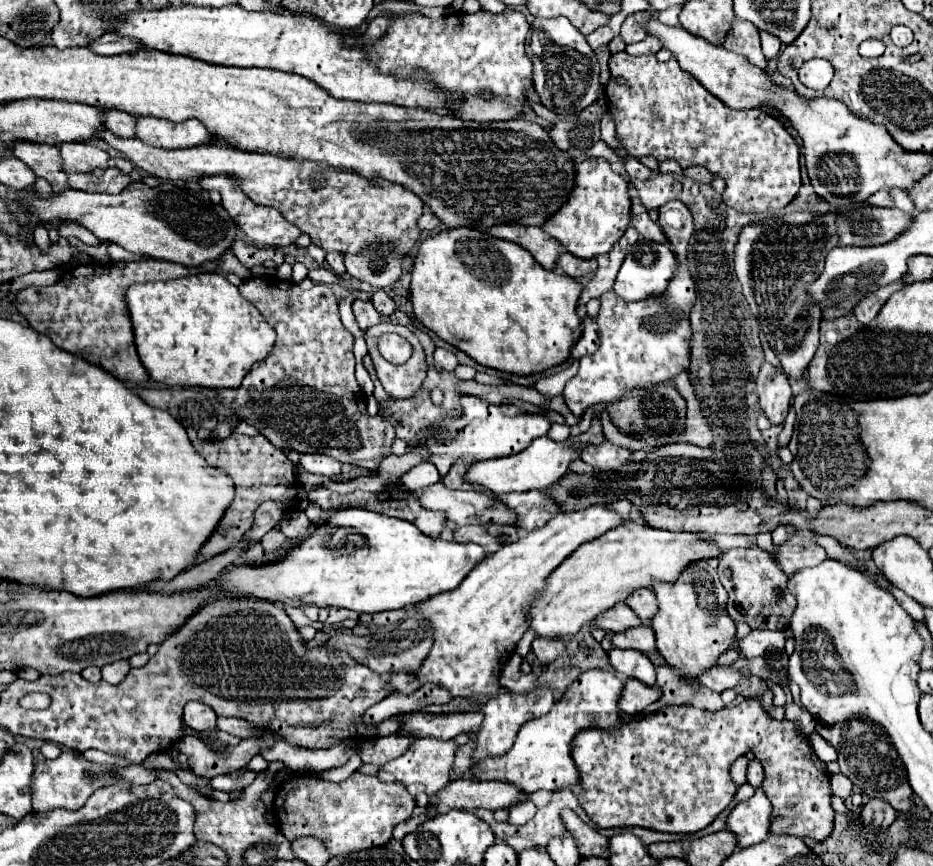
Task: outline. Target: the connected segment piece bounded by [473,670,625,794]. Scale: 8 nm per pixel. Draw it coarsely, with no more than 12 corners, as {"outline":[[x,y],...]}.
{"outline":[[583,672],[547,716],[521,726],[477,780],[527,794],[579,784],[571,744],[617,730],[625,682]]}

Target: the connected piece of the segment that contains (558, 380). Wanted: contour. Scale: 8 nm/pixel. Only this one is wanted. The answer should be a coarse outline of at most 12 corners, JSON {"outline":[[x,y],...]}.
{"outline":[[577,362],[557,374],[539,378],[535,388],[545,398],[563,392],[577,374]]}

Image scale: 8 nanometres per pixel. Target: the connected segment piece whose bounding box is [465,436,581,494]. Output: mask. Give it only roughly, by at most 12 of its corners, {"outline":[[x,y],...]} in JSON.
{"outline":[[537,438],[517,456],[465,474],[497,494],[549,488],[581,458],[577,444]]}

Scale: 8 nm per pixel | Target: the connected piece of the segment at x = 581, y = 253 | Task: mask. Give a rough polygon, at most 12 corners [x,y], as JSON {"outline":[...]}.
{"outline":[[603,158],[543,230],[577,258],[607,254],[631,220],[629,182]]}

